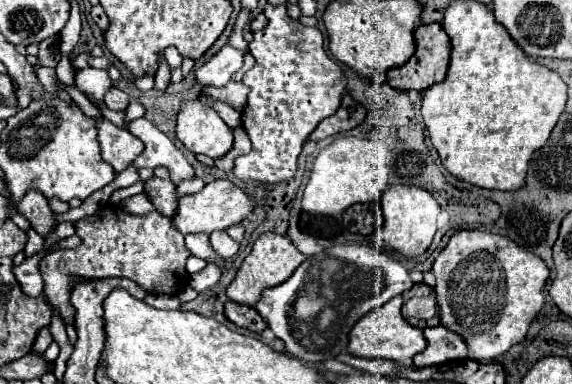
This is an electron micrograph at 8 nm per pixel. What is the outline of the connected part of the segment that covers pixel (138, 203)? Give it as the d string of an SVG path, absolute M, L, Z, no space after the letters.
M144 193L132 195L132 197L124 199L124 201L122 201L122 209L124 209L126 213L130 213L130 215L148 215L148 213L156 211L156 207L152 205L152 201L150 201Z

